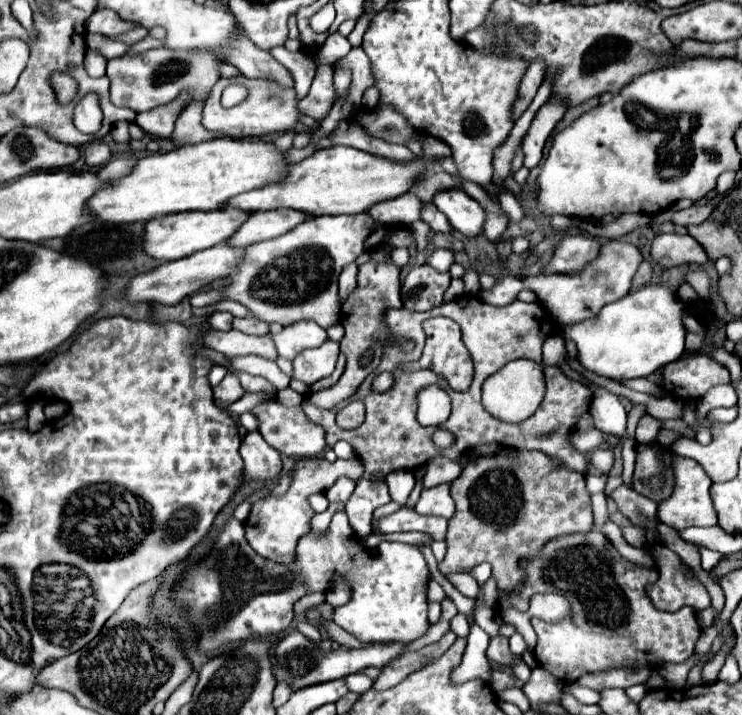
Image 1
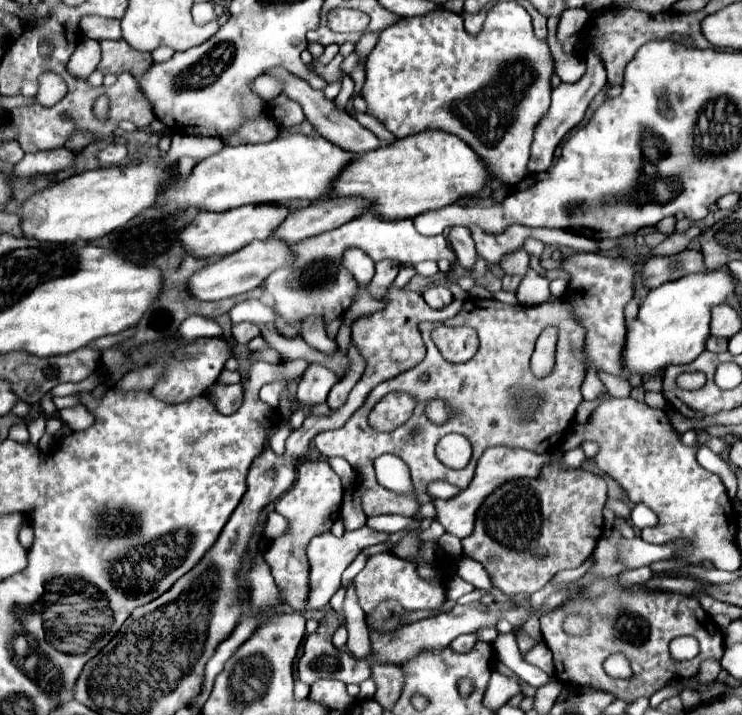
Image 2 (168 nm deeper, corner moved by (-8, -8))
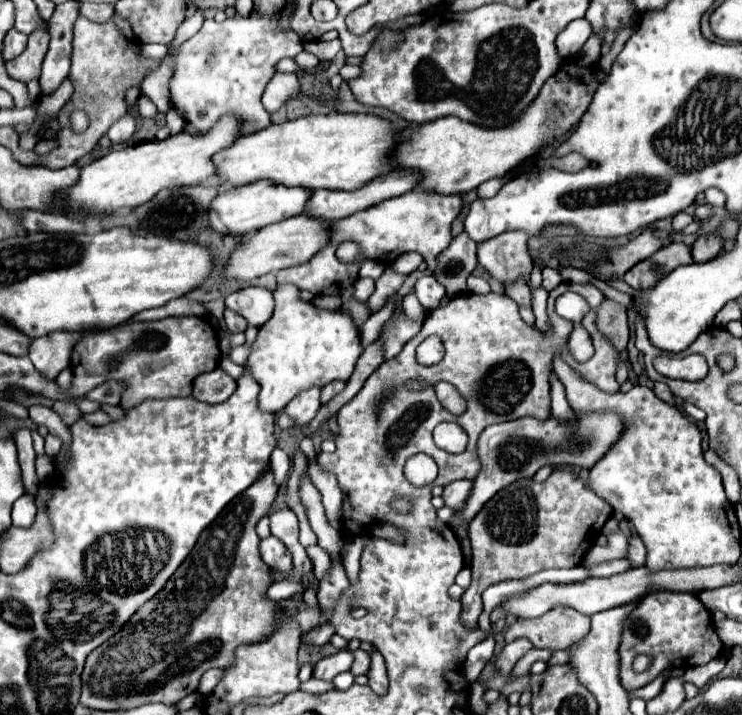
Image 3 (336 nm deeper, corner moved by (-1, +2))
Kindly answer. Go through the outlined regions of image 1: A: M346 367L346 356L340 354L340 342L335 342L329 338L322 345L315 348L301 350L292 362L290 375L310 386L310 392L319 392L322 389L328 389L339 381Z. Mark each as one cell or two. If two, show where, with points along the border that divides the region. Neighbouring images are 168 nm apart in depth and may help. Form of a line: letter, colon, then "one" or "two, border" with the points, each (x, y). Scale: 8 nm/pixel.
A: two, border (340, 354), (332, 371), (327, 376), (309, 385)

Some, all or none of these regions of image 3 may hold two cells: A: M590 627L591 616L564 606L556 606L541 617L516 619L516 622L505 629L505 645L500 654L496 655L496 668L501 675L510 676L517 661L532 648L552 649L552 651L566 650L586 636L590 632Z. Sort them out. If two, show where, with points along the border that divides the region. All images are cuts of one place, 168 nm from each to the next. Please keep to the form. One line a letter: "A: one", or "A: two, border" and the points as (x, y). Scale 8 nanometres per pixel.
A: two, border (505, 642), (524, 637), (535, 646)

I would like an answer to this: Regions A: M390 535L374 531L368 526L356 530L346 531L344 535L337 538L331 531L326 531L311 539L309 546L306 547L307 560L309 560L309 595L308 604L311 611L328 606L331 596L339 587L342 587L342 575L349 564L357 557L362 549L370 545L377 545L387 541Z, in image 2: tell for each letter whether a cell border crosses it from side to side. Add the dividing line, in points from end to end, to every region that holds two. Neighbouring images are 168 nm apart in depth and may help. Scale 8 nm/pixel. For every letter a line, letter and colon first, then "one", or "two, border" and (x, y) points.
A: one

